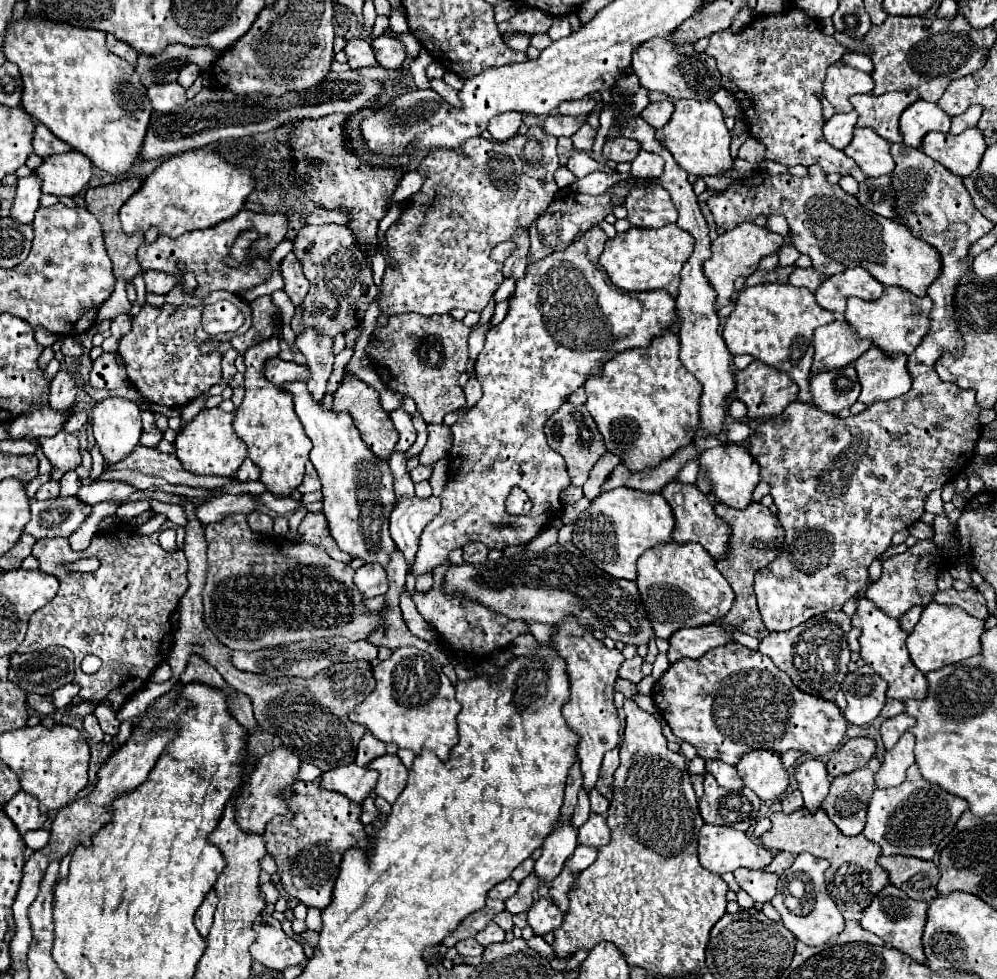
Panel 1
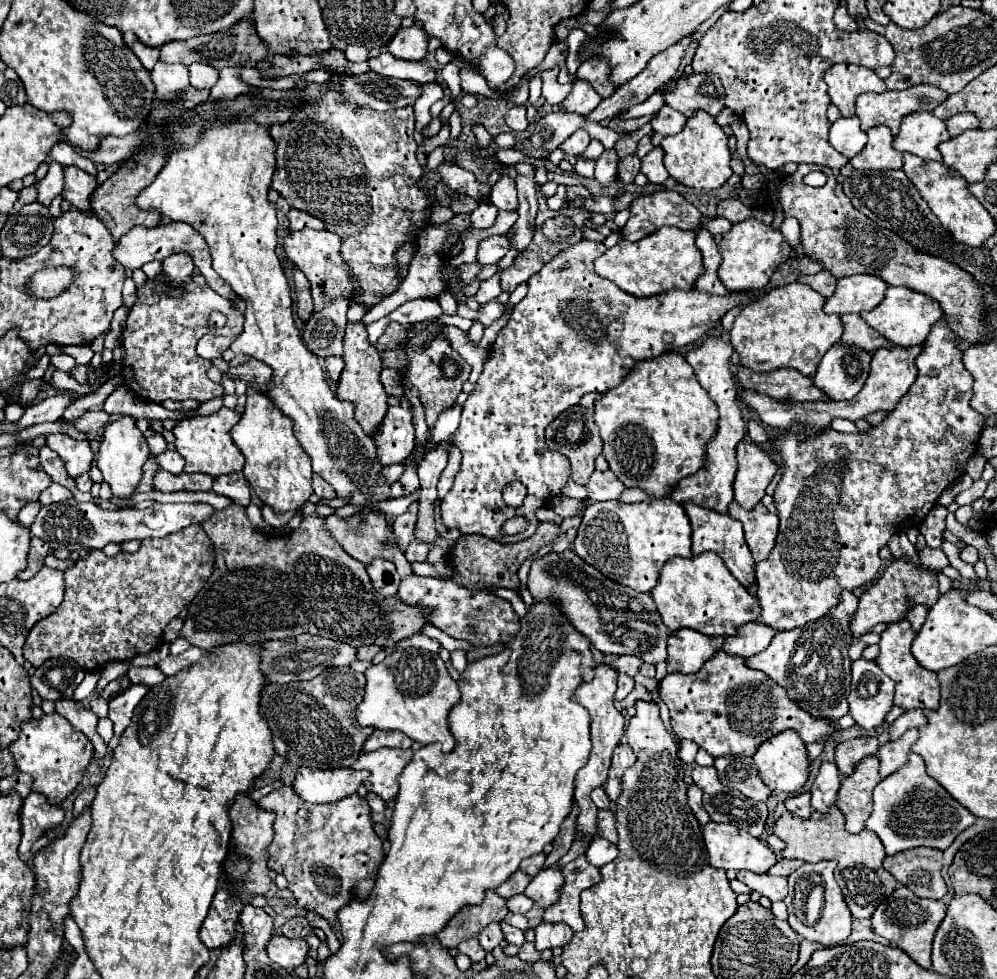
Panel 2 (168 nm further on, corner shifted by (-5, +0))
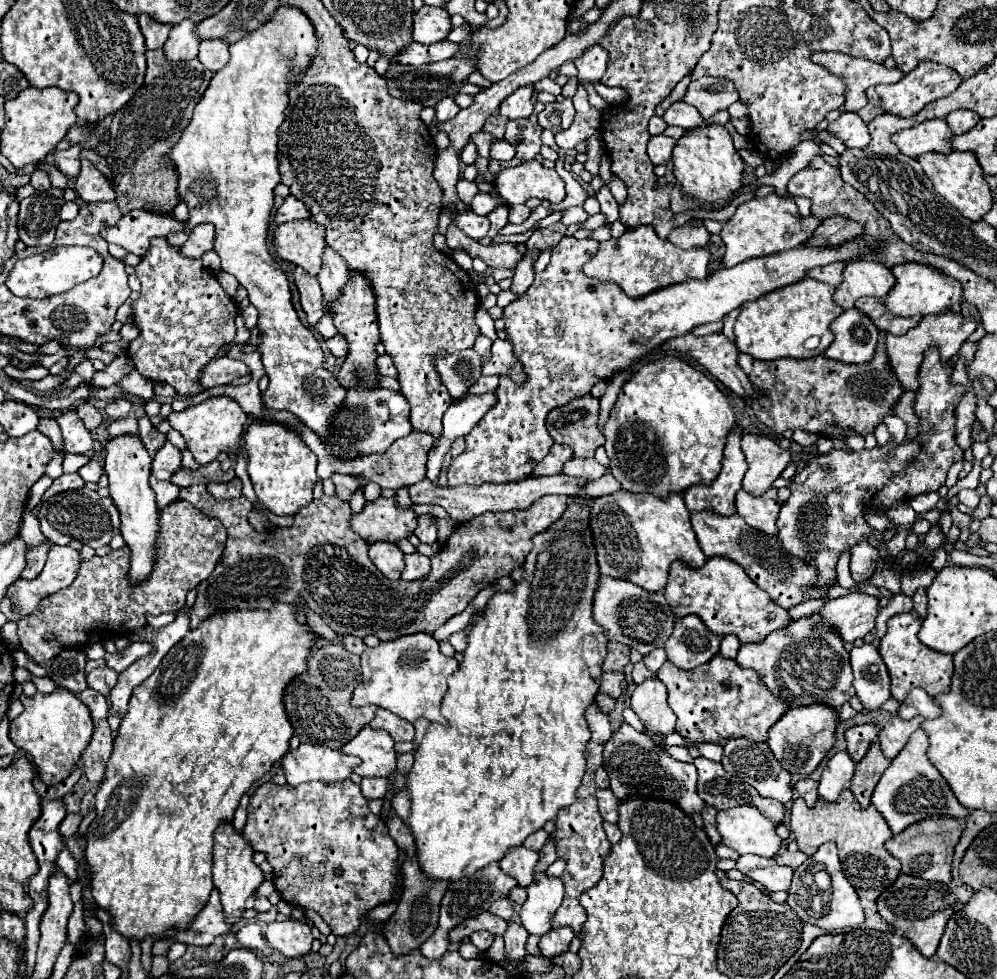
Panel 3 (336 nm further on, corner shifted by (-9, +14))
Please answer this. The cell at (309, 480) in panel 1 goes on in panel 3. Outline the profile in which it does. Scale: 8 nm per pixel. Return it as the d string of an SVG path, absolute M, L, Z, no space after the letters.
M334 474L332 482L336 486L336 496L344 502L350 502L350 496L360 488L358 480L352 476L346 476L346 474Z

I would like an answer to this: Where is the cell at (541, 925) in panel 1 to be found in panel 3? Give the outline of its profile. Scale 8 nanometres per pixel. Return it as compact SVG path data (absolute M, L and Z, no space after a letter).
M554 928L548 934L544 934L540 938L540 954L544 958L554 958L560 956L564 952L568 952L568 946L574 938L574 932L570 928Z

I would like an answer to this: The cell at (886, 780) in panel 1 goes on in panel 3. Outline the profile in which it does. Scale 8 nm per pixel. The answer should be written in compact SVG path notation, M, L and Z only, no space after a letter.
M892 716L886 726L880 730L878 742L882 746L882 752L886 758L896 758L898 752L906 746L912 732L916 732L922 724L922 716L914 716L912 720L902 720L900 716Z

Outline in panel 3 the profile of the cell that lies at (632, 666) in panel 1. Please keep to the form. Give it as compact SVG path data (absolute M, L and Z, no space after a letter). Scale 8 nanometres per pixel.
M608 642L608 656L602 664L604 672L616 672L616 670L624 670L630 662L630 648L626 644L618 644L618 642Z

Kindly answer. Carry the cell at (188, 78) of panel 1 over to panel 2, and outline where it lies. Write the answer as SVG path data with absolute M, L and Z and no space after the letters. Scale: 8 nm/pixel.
M192 64L190 66L190 84L194 88L212 88L218 80L218 70L208 64Z

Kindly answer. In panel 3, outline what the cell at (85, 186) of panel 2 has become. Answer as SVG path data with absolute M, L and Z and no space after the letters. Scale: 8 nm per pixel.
M82 160L82 170L74 190L84 202L106 202L116 198L112 182L108 182L108 178L102 176L94 164L90 164L90 160Z

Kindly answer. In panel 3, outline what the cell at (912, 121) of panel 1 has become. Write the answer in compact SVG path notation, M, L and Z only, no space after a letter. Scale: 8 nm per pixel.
M926 120L916 128L908 128L892 136L894 144L900 148L904 156L920 158L926 152L950 154L952 152L952 132L944 124L944 120Z

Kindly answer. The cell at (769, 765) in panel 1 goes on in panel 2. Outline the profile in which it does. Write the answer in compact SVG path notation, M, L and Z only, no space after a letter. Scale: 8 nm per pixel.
M792 730L766 740L754 754L758 776L772 792L798 792L808 780L808 756L800 736Z

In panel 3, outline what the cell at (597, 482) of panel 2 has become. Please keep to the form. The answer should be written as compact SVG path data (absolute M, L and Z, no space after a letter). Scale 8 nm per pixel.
M570 458L564 466L562 466L562 474L568 476L582 476L582 478L590 478L590 480L598 480L602 474L606 472L606 468L602 464L598 464L594 458Z

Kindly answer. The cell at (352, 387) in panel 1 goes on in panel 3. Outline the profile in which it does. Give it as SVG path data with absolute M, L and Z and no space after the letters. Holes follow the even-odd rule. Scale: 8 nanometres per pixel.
M350 270L350 278L344 284L344 290L340 292L338 298L334 298L334 302L330 302L330 312L334 314L336 330L350 344L348 354L346 354L346 362L336 376L338 384L344 388L358 388L358 390L376 388L378 374L374 368L374 360L378 358L376 344L380 342L380 332L378 332L378 316L376 316L376 308L374 308L374 290L370 288L370 280L364 280L362 272L358 274L358 272ZM354 372L360 372L362 380L358 380L354 376Z

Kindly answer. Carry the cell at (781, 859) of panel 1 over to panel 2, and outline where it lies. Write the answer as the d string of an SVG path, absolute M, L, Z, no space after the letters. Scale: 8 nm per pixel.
M782 858L782 860L778 860L770 870L768 870L768 874L772 874L772 876L790 876L796 868L800 868L802 866L802 862L798 862L798 860L786 860L786 858Z

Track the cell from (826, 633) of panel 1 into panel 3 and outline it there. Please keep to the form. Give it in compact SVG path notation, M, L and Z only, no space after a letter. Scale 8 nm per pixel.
M804 616L788 628L772 632L762 644L740 646L736 664L758 672L766 688L790 706L828 704L840 708L856 694L852 688L852 668L844 642L830 626L822 624L818 616Z

